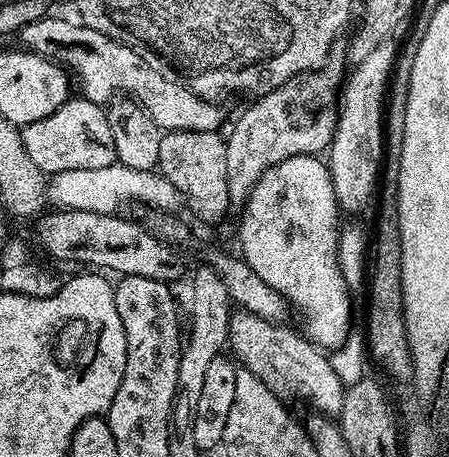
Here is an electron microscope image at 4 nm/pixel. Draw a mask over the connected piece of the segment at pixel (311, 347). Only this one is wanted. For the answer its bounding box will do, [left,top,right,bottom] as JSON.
[229,310,346,414]

